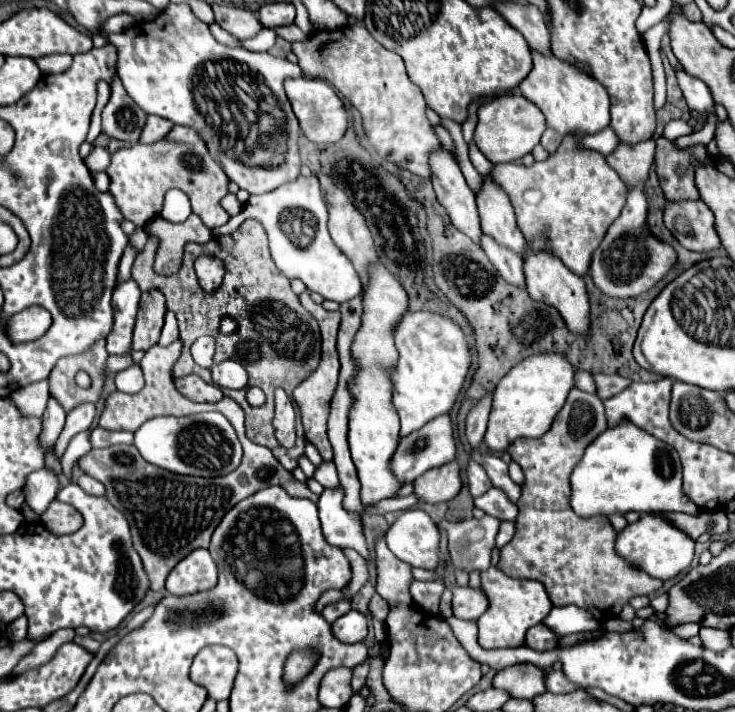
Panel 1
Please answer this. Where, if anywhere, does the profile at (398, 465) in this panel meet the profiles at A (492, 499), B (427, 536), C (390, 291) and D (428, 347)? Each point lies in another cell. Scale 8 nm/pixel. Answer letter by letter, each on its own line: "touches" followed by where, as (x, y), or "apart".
A: apart
B: apart
C: touches (391, 461)
D: touches (424, 424)

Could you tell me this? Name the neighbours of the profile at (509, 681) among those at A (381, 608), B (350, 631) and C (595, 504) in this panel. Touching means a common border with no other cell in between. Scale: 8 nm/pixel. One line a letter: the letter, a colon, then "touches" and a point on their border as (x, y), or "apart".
A: apart
B: apart
C: apart

